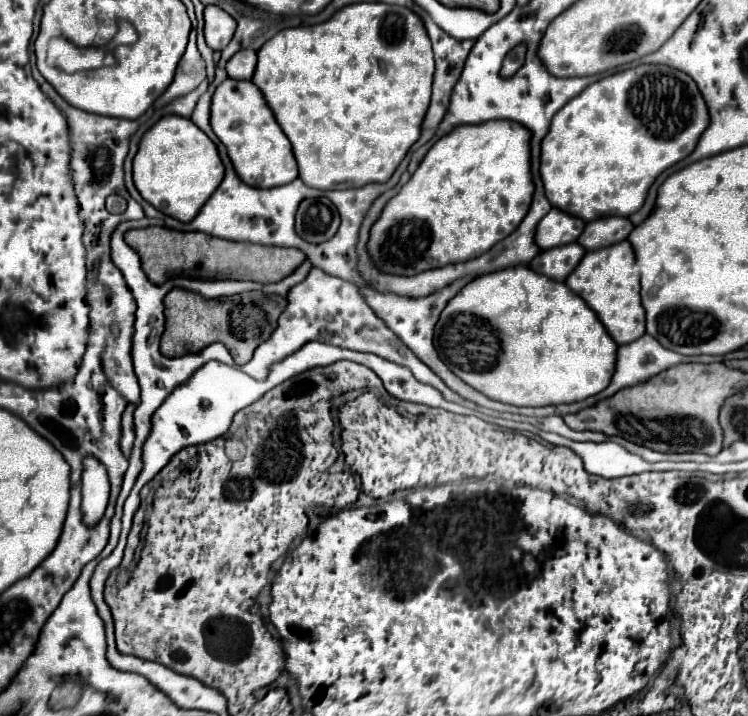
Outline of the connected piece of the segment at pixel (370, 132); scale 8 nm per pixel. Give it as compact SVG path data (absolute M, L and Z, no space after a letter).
M352 3L342 7L332 19L326 23L314 25L314 27L294 27L294 29L284 29L276 33L272 39L268 39L260 49L258 49L258 65L252 77L252 83L262 91L266 105L274 113L278 125L286 133L286 137L292 143L292 151L298 163L298 173L300 179L306 181L306 185L314 189L350 189L350 187L362 187L368 183L382 183L388 181L410 149L410 145L420 137L422 121L430 105L430 95L432 95L432 83L434 77L434 53L430 37L424 29L422 19L398 5L388 5L388 3Z

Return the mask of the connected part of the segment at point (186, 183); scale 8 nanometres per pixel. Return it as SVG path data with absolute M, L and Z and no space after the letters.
M164 115L142 135L132 167L138 193L152 207L182 223L192 221L198 215L198 209L224 177L224 165L216 145L190 119L178 115Z

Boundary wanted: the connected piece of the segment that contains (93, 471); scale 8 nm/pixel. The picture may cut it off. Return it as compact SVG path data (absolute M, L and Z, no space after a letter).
M96 457L82 459L82 513L88 525L94 525L102 517L108 503L108 475L106 467Z

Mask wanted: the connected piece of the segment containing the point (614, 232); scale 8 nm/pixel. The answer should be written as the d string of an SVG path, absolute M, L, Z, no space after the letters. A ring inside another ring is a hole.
M600 217L598 221L586 223L582 235L578 237L578 243L586 251L610 247L624 241L632 229L634 225L626 217Z

